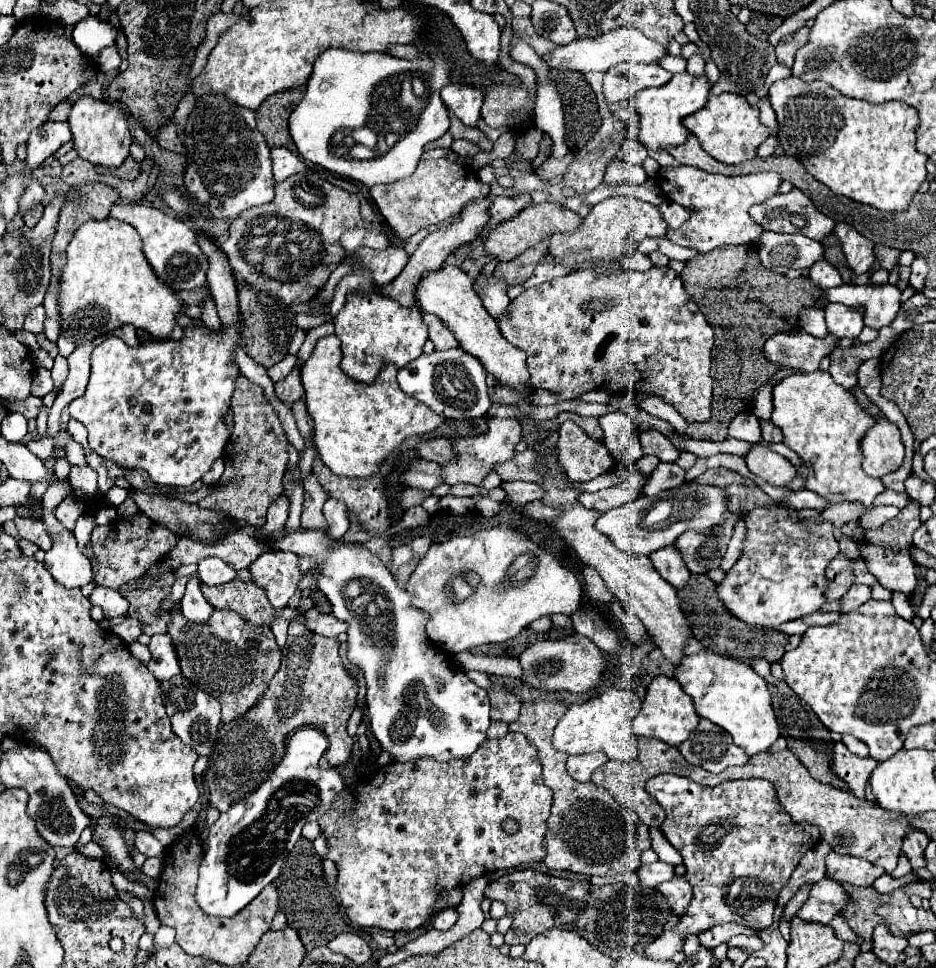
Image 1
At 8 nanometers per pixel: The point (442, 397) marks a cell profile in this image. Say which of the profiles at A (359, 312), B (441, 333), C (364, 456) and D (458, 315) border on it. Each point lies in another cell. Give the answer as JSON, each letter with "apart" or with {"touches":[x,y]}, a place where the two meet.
{"A":{"touches":[410,361]},"B":{"touches":[446,349]},"C":{"touches":[416,398]},"D":{"touches":[473,356]}}

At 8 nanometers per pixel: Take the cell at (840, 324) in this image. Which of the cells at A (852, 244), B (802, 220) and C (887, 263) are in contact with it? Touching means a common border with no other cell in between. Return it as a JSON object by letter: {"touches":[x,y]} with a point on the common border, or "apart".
{"A":"apart","B":"apart","C":"apart"}

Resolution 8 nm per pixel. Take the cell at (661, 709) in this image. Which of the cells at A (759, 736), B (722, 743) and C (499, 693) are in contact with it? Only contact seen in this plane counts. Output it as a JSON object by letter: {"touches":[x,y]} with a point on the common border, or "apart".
{"A":{"touches":[688,696]},"B":{"touches":[689,734]},"C":"apart"}

